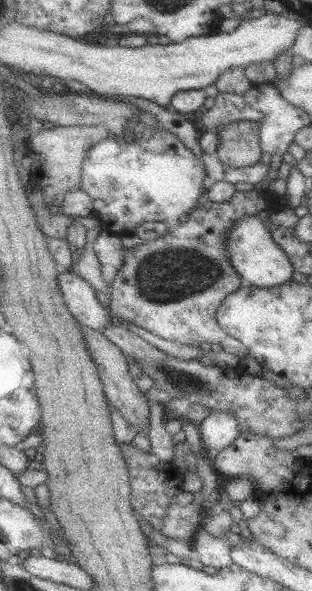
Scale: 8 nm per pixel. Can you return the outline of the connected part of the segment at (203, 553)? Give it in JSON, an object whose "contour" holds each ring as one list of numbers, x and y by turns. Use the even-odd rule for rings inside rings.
{"contour":[[204,527,198,531,191,546,194,557,206,566,219,570,234,564,229,542,224,537,208,532]]}

